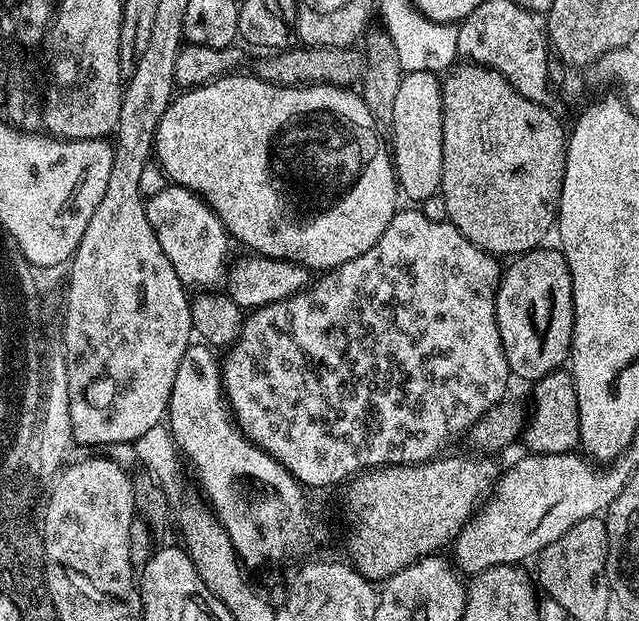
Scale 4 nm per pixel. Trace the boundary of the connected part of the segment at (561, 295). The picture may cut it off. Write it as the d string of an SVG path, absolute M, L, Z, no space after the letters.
M537 248L519 255L500 275L500 286L496 290L496 319L498 332L502 336L502 348L506 352L508 369L520 378L535 380L559 370L569 361L572 352L572 277L564 251L559 248L544 250Z

